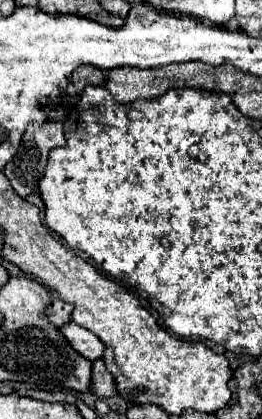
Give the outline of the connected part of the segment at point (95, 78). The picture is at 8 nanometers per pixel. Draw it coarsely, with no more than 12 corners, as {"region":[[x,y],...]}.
{"region":[[81,65],[71,75],[81,93],[87,85],[103,85],[101,69]]}

